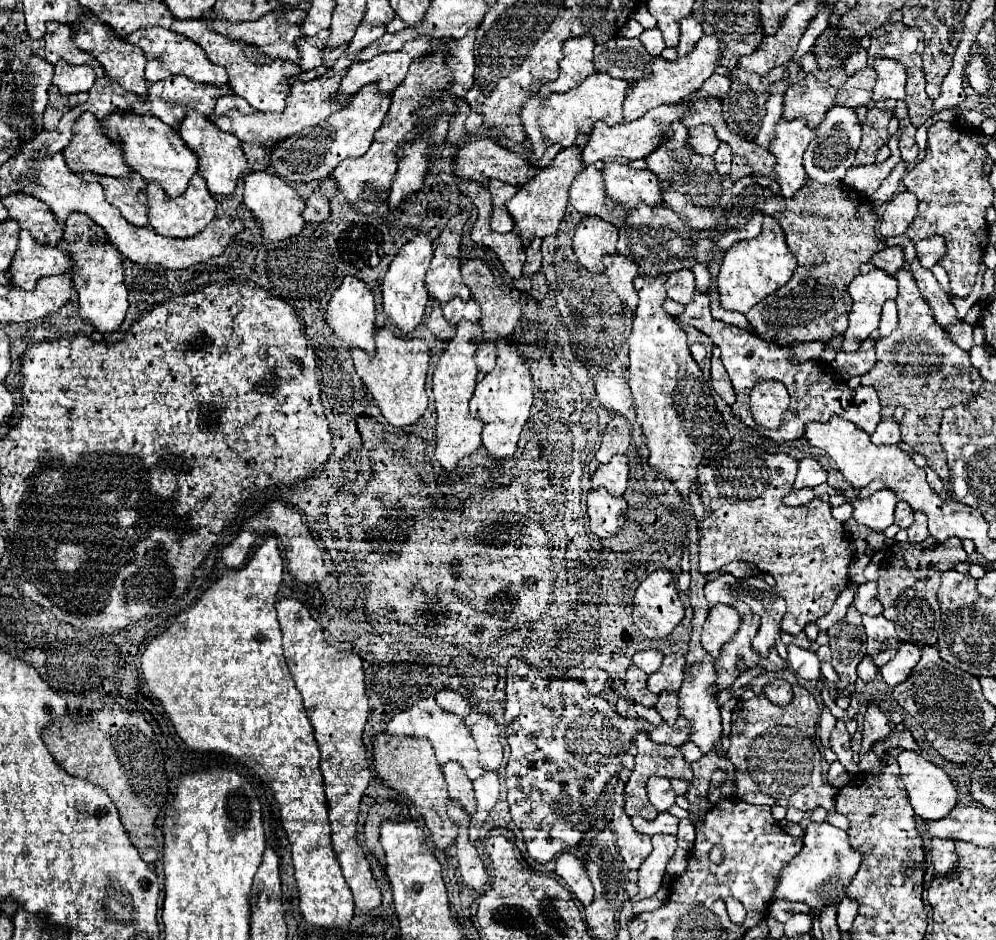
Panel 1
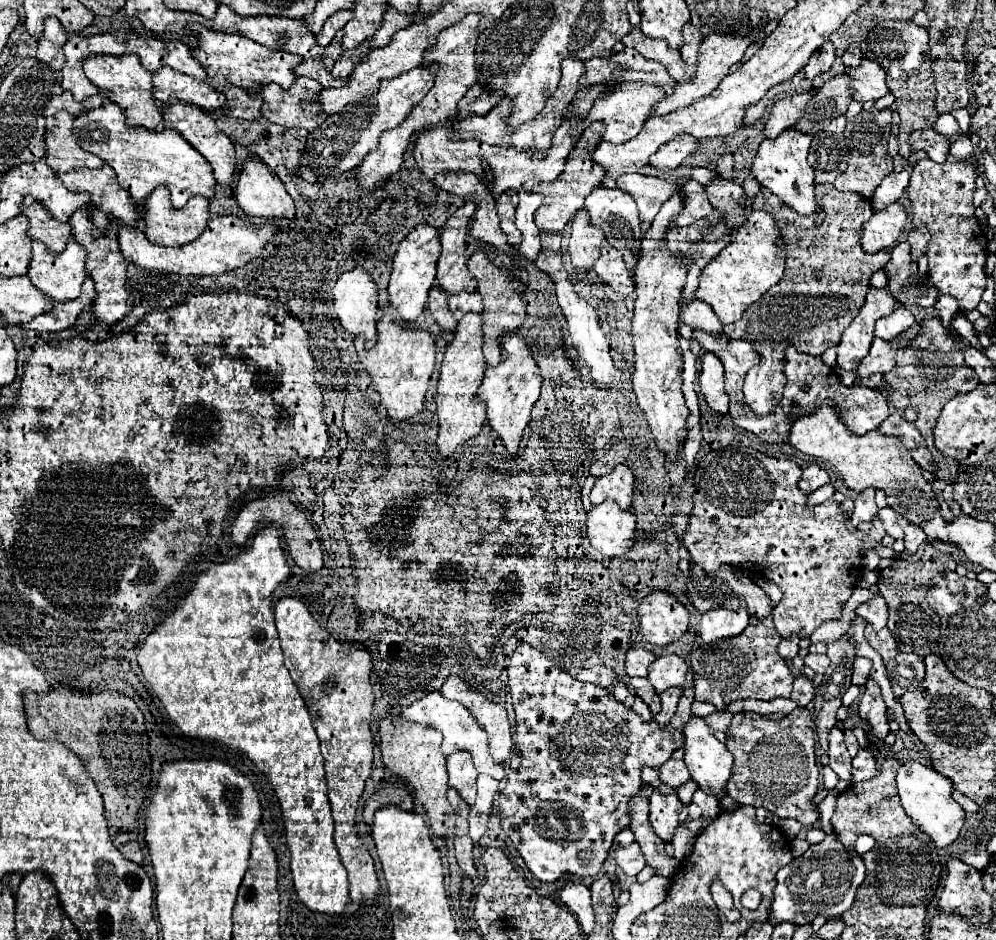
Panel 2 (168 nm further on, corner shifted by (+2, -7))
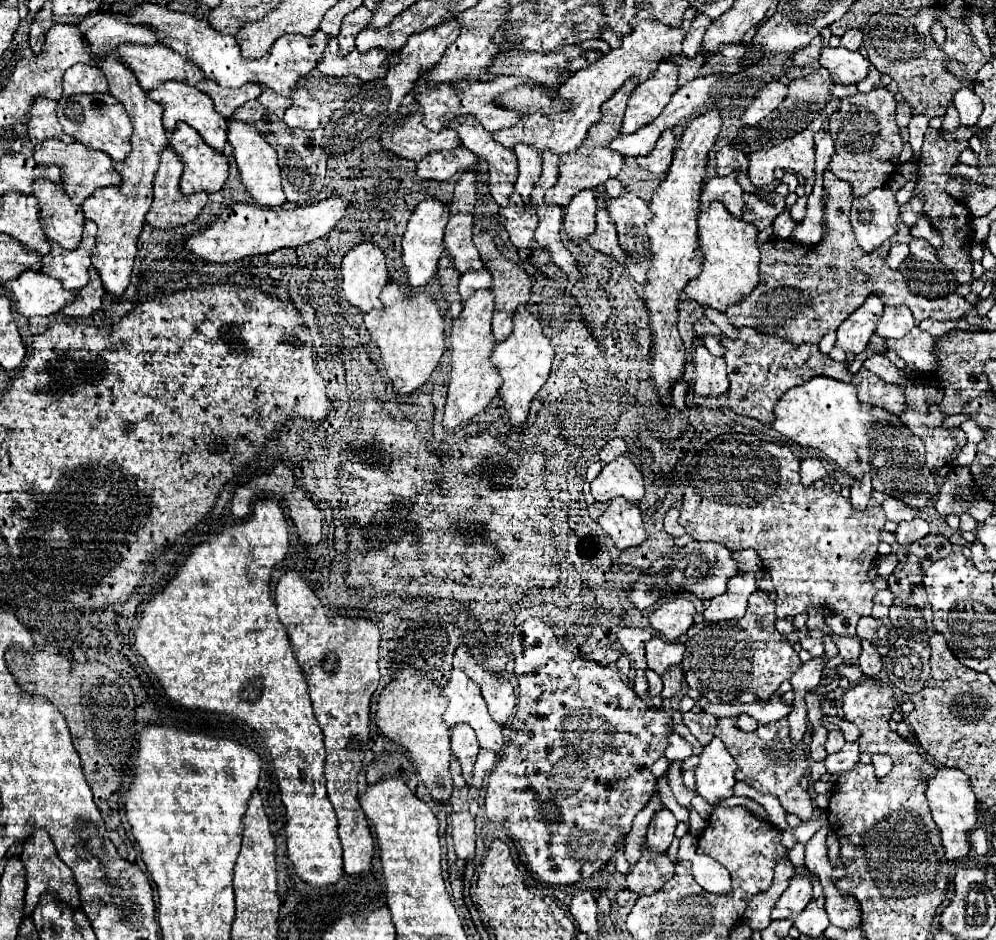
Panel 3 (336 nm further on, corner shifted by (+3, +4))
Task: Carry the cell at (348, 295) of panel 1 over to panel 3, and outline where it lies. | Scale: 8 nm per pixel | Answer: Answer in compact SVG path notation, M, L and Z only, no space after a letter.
M360 243L342 259L342 289L354 307L362 313L382 307L378 295L388 283L384 253L372 243Z

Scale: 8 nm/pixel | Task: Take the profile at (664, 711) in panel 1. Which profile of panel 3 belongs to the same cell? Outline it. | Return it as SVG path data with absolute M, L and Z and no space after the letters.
M670 667L664 675L662 675L662 683L664 683L664 691L662 691L662 699L670 699L680 691L680 683L682 683L682 667Z

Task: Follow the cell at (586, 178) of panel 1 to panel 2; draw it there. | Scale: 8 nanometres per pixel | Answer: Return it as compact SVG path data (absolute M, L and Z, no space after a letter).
M595 188L587 198L585 198L585 208L589 210L591 222L599 222L599 228L605 232L605 238L623 254L627 270L633 274L635 270L635 262L639 260L639 252L641 252L641 220L639 220L639 212L637 206L633 202L633 198L621 190L609 190L609 188Z

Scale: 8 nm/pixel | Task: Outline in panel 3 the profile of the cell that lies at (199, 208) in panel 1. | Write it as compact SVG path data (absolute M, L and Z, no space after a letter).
M164 149L160 153L160 169L156 173L156 179L154 179L154 201L152 201L152 207L146 215L146 221L152 225L152 227L158 227L158 229L172 229L172 227L182 227L186 223L192 223L200 211L204 209L206 201L208 201L208 195L206 193L192 193L192 195L182 195L180 193L179 182L183 173L183 163L170 149Z

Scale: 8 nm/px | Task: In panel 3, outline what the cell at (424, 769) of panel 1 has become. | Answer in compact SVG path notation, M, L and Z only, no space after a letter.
M402 667L396 679L380 693L376 723L378 729L396 745L404 747L414 759L418 773L436 803L448 803L452 795L450 777L450 735L442 719L446 711L446 699L440 695L440 685L434 685L426 675L412 667Z

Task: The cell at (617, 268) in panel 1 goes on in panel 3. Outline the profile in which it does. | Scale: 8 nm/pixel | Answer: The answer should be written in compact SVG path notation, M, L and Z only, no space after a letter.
M602 199L598 201L596 231L594 231L594 235L588 239L588 243L590 243L596 251L600 251L600 253L612 257L612 259L618 261L618 263L624 263L624 261L626 261L626 255L624 255L624 251L622 251L620 245L618 245L618 237L616 237L614 221L610 219L610 215L608 215L606 205L604 205Z

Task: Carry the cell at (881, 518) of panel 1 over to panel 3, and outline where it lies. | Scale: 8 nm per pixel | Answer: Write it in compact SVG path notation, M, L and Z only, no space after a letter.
M864 475L862 479L854 481L854 485L850 487L852 495L850 495L850 501L852 501L852 507L854 509L864 509L872 497L872 483L870 483L870 475Z

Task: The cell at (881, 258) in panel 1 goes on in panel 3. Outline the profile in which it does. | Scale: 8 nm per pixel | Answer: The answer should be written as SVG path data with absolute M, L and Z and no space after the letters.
M912 239L908 243L910 253L900 263L900 271L912 293L930 299L954 293L958 287L954 275L938 261L936 249L924 239Z

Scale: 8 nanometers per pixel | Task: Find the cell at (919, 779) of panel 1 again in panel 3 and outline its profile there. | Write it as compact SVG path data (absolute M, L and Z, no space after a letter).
M940 767L936 775L924 777L926 783L926 799L934 817L934 823L940 827L940 837L942 845L946 849L946 857L952 861L958 861L968 855L970 843L968 843L968 833L976 827L976 795L970 789L968 775L964 771L954 769L954 767Z

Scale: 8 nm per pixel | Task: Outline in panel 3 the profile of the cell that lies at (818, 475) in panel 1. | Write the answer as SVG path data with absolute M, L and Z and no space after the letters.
M804 459L802 467L800 467L800 475L802 475L804 485L812 485L814 481L824 479L828 475L828 471L824 469L820 459Z

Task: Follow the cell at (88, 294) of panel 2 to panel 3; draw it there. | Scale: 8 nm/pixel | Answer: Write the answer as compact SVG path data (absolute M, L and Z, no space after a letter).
M90 267L90 281L86 287L82 287L76 295L76 299L72 303L68 303L68 307L64 307L64 311L58 311L58 315L62 317L86 317L94 311L100 309L100 299L104 295L104 287L100 281L100 275L94 267Z

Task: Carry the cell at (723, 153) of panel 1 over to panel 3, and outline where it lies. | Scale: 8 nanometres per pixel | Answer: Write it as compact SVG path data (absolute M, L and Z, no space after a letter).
M726 145L716 153L716 173L718 175L730 175L732 171L746 171L746 169L748 169L748 159L734 145Z

